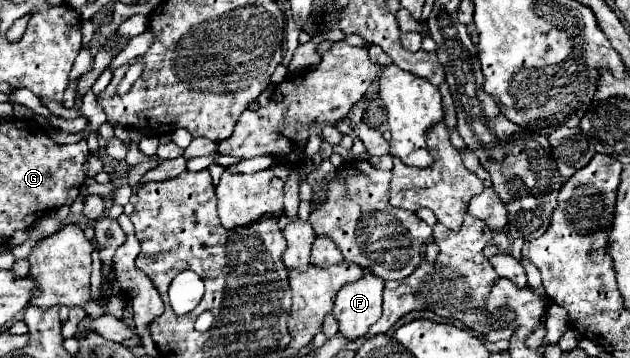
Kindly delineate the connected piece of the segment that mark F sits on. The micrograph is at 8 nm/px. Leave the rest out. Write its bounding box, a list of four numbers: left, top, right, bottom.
[333,268,383,338]

